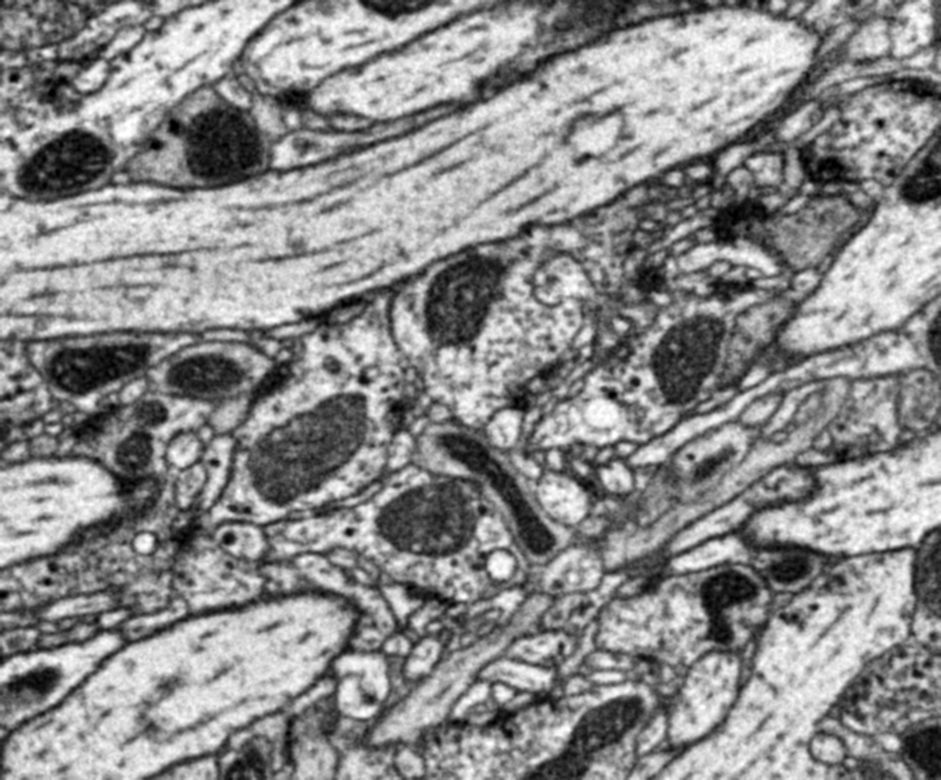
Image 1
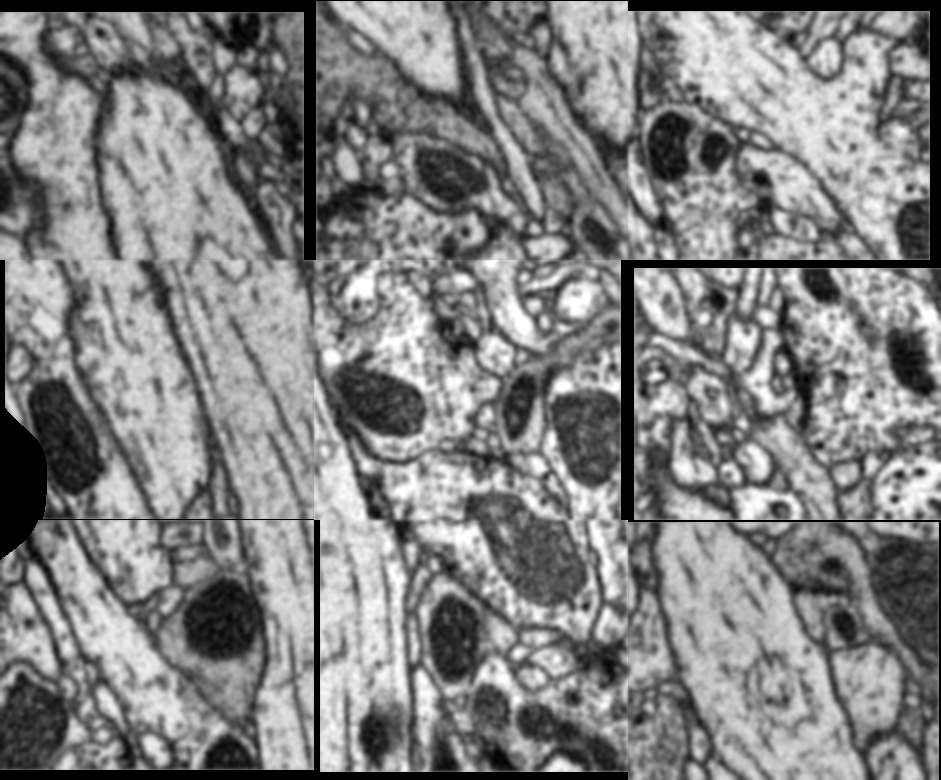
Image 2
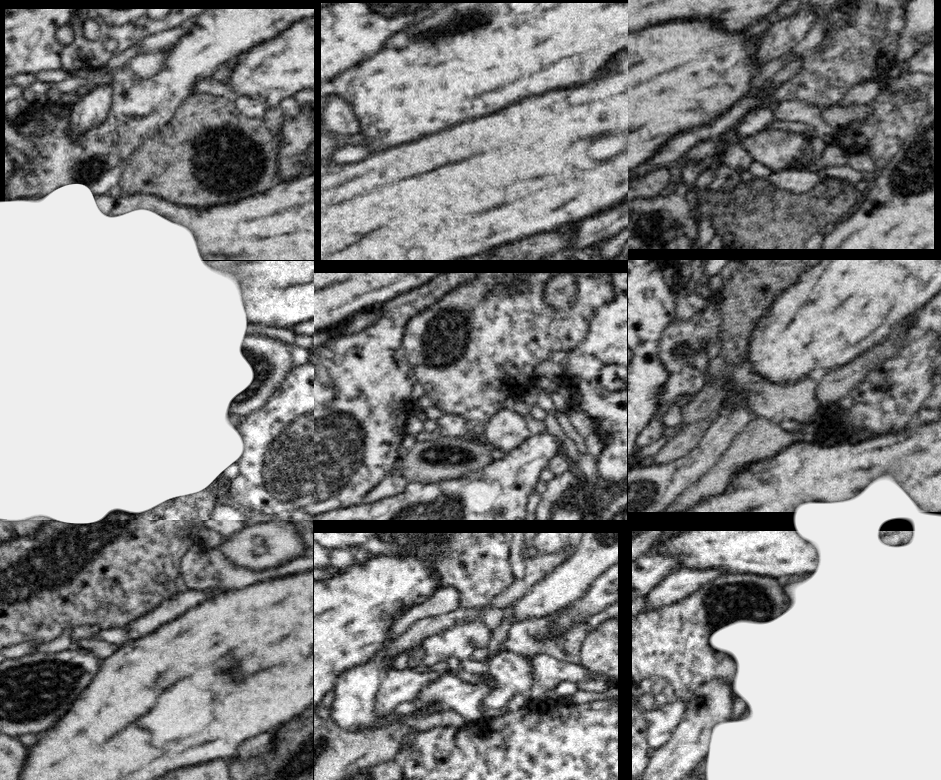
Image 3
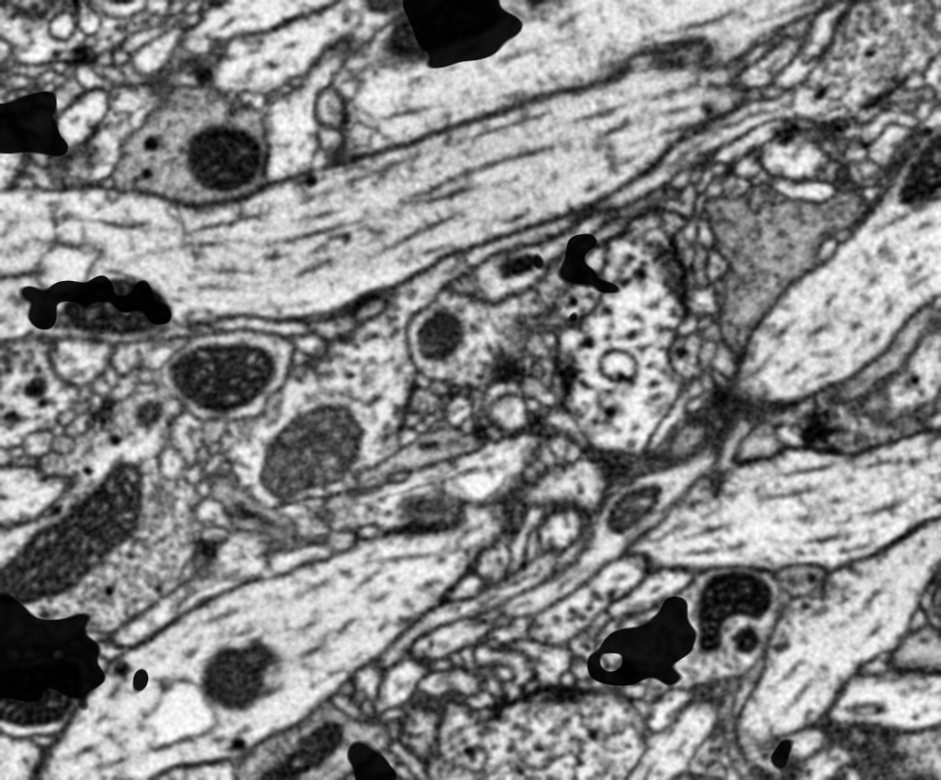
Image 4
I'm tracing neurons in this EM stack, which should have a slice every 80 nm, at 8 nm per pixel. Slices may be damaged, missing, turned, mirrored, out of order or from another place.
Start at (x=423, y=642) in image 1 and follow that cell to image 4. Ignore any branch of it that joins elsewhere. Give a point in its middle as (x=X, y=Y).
(x=398, y=684)

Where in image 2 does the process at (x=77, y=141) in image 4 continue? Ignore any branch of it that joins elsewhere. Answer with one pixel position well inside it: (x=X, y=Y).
(x=155, y=751)

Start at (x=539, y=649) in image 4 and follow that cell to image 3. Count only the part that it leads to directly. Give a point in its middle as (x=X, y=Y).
(x=548, y=672)

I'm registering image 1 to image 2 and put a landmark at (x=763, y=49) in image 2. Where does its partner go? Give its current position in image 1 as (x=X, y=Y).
(x=831, y=683)

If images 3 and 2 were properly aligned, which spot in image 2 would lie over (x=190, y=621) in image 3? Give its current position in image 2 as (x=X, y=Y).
(x=691, y=678)

